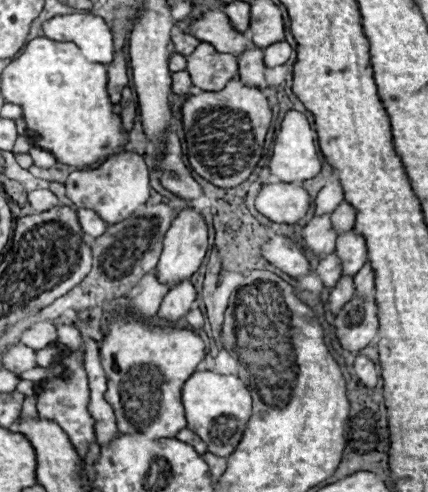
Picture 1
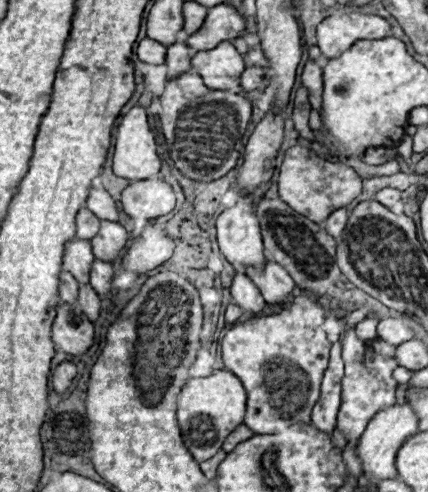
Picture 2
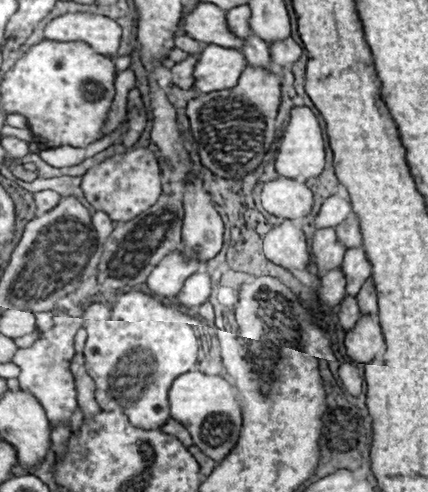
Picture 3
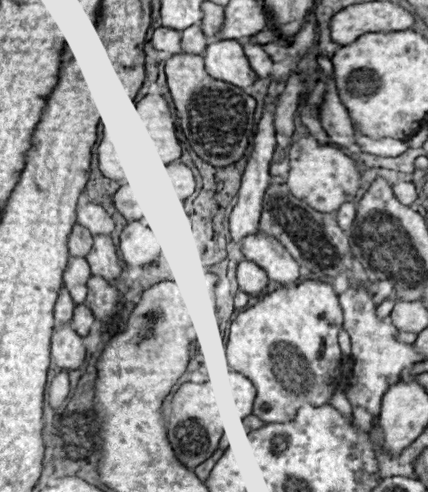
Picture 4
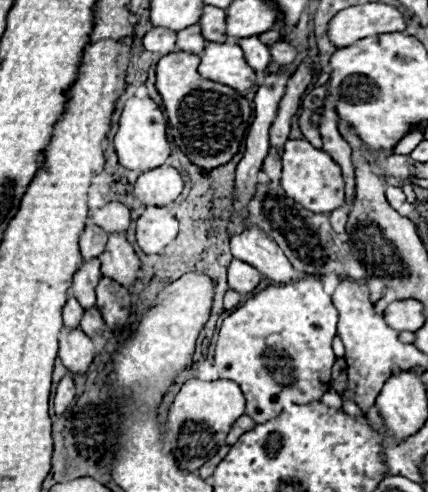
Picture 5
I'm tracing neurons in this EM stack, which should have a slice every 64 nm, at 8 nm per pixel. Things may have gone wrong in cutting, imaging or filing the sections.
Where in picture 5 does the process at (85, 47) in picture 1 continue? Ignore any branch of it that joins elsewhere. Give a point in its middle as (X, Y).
(367, 20)

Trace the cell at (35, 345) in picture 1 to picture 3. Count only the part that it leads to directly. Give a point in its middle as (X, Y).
(16, 321)

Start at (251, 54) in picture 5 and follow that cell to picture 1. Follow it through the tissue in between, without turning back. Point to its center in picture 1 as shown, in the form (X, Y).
(180, 81)

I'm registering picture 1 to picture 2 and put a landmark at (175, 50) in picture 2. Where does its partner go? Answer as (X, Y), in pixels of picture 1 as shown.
(252, 50)

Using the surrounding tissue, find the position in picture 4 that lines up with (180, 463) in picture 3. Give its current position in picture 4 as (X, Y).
(229, 469)

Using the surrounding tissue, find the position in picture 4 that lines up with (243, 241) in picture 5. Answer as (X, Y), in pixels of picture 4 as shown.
(252, 237)

